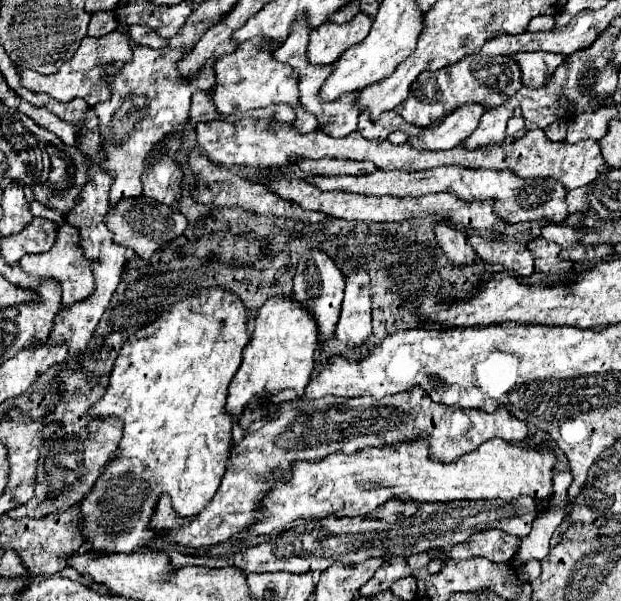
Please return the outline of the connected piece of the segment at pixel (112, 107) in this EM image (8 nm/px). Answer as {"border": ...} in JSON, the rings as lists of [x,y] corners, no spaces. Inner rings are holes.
{"border":[[[133,45],[131,61],[123,63],[115,75],[103,75],[111,97],[103,103],[93,105],[93,111],[99,117],[101,147],[105,155],[101,169],[115,177],[109,199],[111,207],[115,207],[121,199],[143,195],[141,173],[145,157],[159,141],[167,137],[167,133],[171,133],[177,125],[187,123],[191,95],[197,91],[207,91],[211,87],[213,73],[203,73],[203,77],[195,77],[195,81],[179,81],[175,65],[181,55],[183,53],[173,49],[149,49]],[[127,115],[129,119],[123,121]]]}

